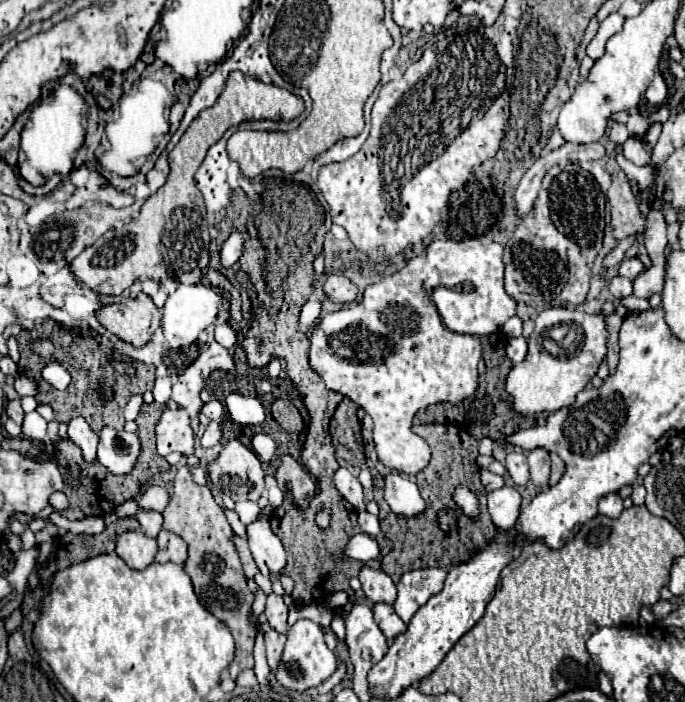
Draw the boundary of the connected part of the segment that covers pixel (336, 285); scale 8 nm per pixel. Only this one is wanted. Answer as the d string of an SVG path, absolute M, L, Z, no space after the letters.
M329 274L323 282L323 292L335 302L351 302L357 296L357 286L347 280L343 274Z

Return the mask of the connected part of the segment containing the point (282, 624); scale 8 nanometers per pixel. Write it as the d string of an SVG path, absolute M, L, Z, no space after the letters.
M271 592L267 596L267 606L265 606L265 616L277 632L287 632L287 606L283 602L283 596Z

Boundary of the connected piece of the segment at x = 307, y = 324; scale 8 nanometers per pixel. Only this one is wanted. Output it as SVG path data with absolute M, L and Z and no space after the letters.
M313 296L301 310L301 318L299 318L299 324L301 324L301 330L307 334L311 330L311 326L315 324L315 320L319 318L319 312L321 312L321 302L317 296Z

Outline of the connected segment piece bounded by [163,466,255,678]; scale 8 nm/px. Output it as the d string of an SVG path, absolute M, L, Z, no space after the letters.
M181 466L175 474L173 482L173 498L169 506L163 510L165 524L163 528L179 534L189 544L189 558L185 560L185 570L193 580L195 594L199 602L217 616L233 634L235 638L235 658L229 664L231 678L237 678L241 670L253 668L253 642L255 642L255 628L249 620L249 610L253 604L253 592L247 588L247 578L233 544L233 530L215 502L209 486L197 486L191 478L187 466Z

